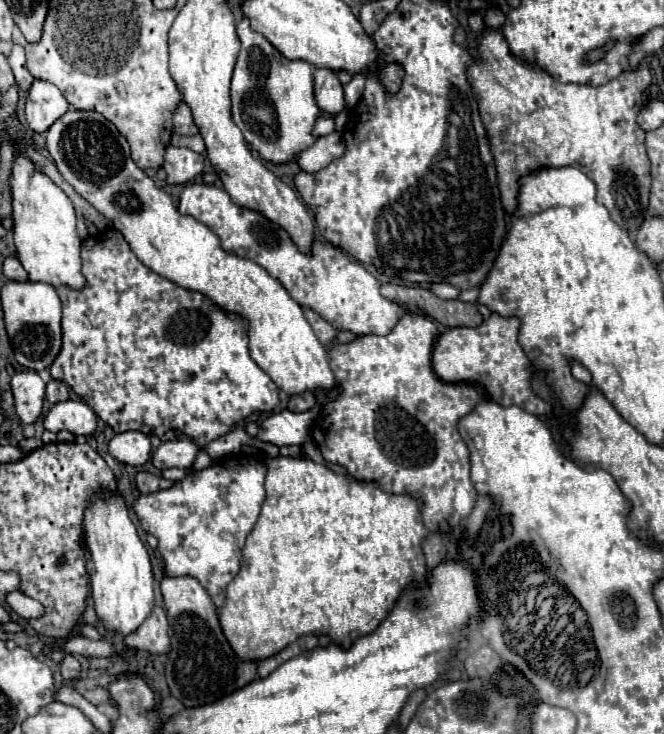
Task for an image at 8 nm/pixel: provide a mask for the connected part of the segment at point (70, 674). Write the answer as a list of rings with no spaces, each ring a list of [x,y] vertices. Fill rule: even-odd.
[[[73,655],[63,657],[63,661],[61,661],[61,675],[63,675],[63,679],[65,681],[73,681],[73,679],[79,677],[79,673],[81,673],[79,661]]]

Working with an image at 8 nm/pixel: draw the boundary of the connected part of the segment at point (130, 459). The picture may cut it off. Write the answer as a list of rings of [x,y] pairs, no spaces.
[[[141,431],[117,433],[109,441],[109,453],[127,465],[143,465],[151,455],[151,441]]]

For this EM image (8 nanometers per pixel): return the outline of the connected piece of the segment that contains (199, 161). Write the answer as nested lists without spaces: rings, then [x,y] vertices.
[[[169,145],[163,163],[163,169],[167,171],[167,183],[175,185],[175,183],[191,181],[195,175],[203,171],[203,161],[205,159],[201,153],[195,153],[185,147]]]

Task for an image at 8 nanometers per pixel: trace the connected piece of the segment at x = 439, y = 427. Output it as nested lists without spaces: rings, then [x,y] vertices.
[[[407,313],[403,315],[403,319],[399,319],[399,323],[393,327],[393,331],[385,337],[377,337],[377,335],[365,335],[365,337],[359,337],[347,345],[331,345],[327,349],[327,355],[329,355],[329,363],[331,363],[331,369],[337,377],[337,381],[341,381],[341,395],[337,401],[329,401],[323,405],[323,413],[321,413],[321,419],[315,423],[315,429],[313,429],[313,441],[317,443],[321,455],[331,461],[331,463],[339,463],[343,465],[355,479],[359,481],[377,481],[377,485],[387,491],[387,493],[395,493],[395,495],[411,495],[415,497],[417,501],[421,501],[419,509],[421,509],[421,519],[423,519],[423,525],[427,527],[427,531],[439,531],[439,533],[451,533],[455,531],[459,525],[465,523],[465,519],[469,517],[471,509],[475,507],[475,501],[477,501],[477,491],[469,479],[469,449],[465,445],[465,441],[461,439],[459,431],[457,431],[457,423],[461,417],[469,415],[475,405],[481,401],[481,395],[475,391],[475,387],[467,385],[467,383],[445,383],[441,381],[435,373],[433,373],[433,367],[431,367],[431,349],[433,349],[433,343],[435,343],[435,335],[437,335],[437,327],[435,323],[427,317],[427,315],[413,315],[413,313]]]

